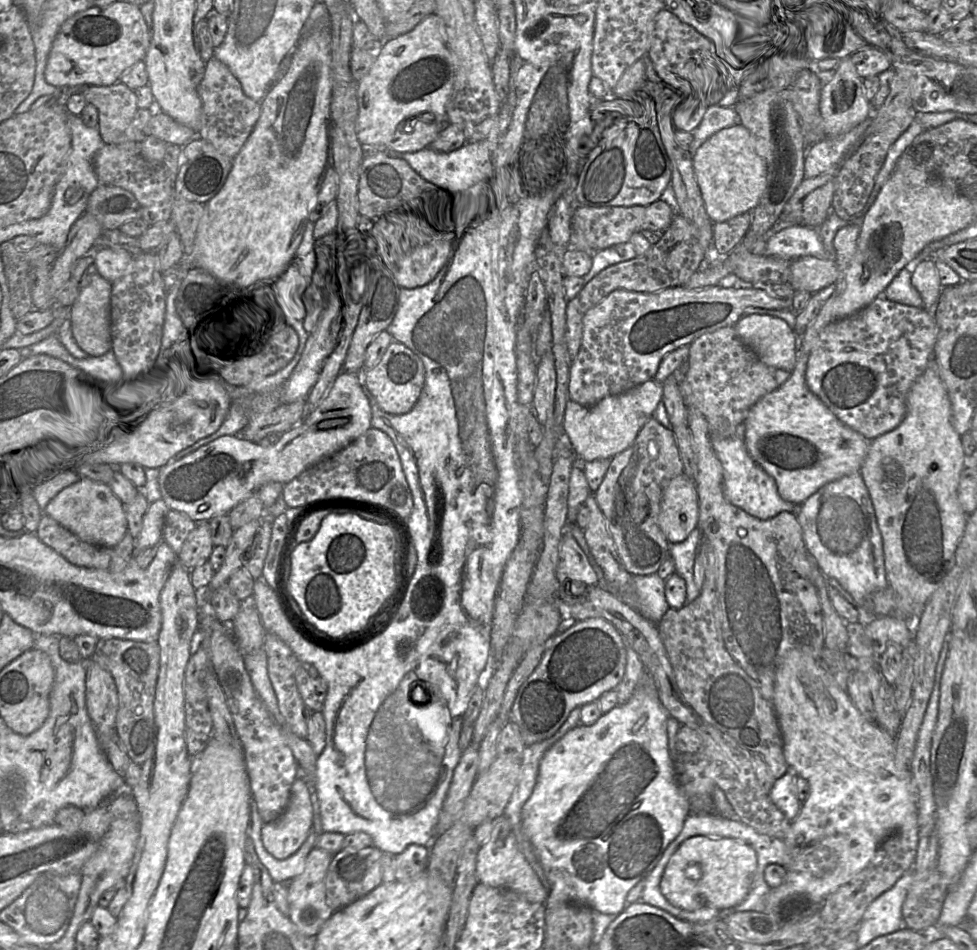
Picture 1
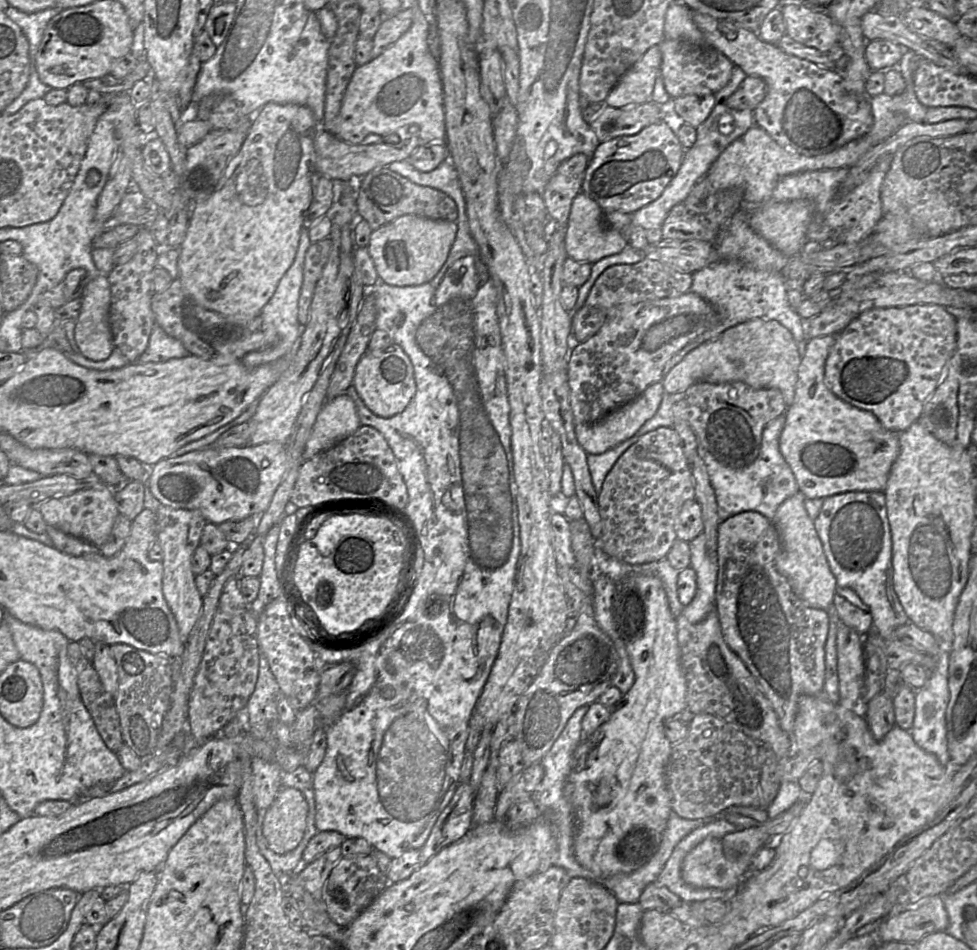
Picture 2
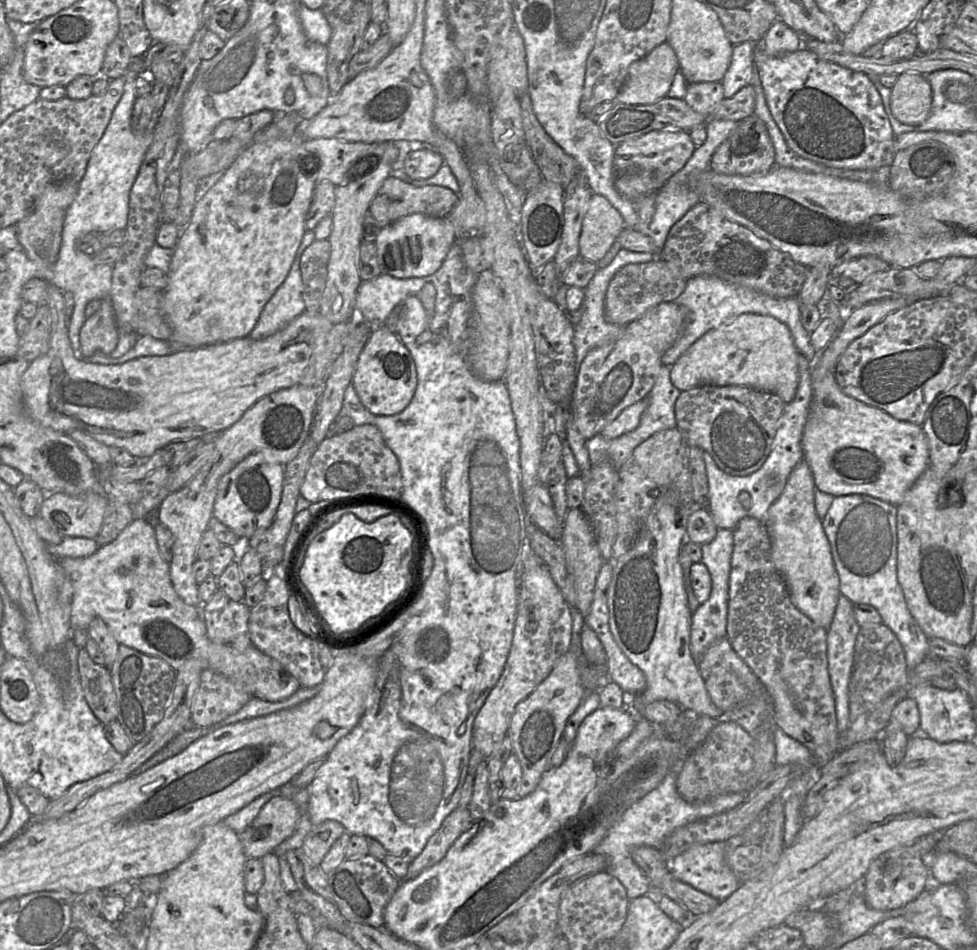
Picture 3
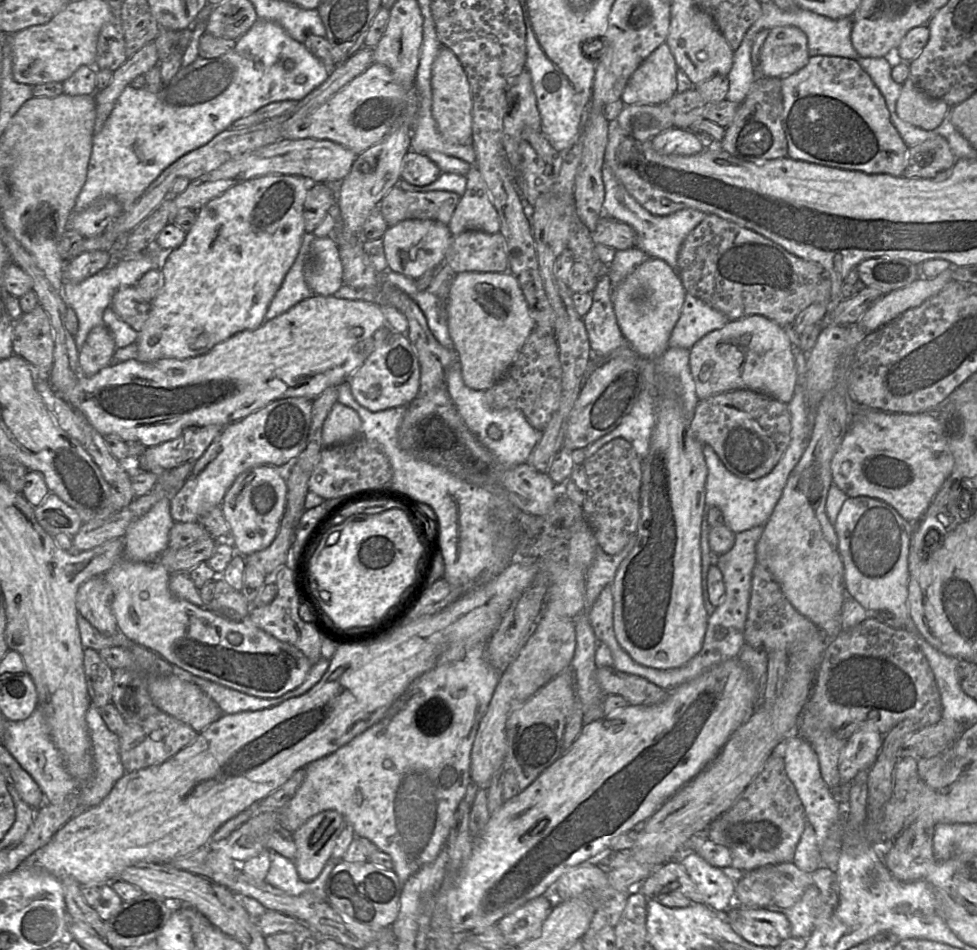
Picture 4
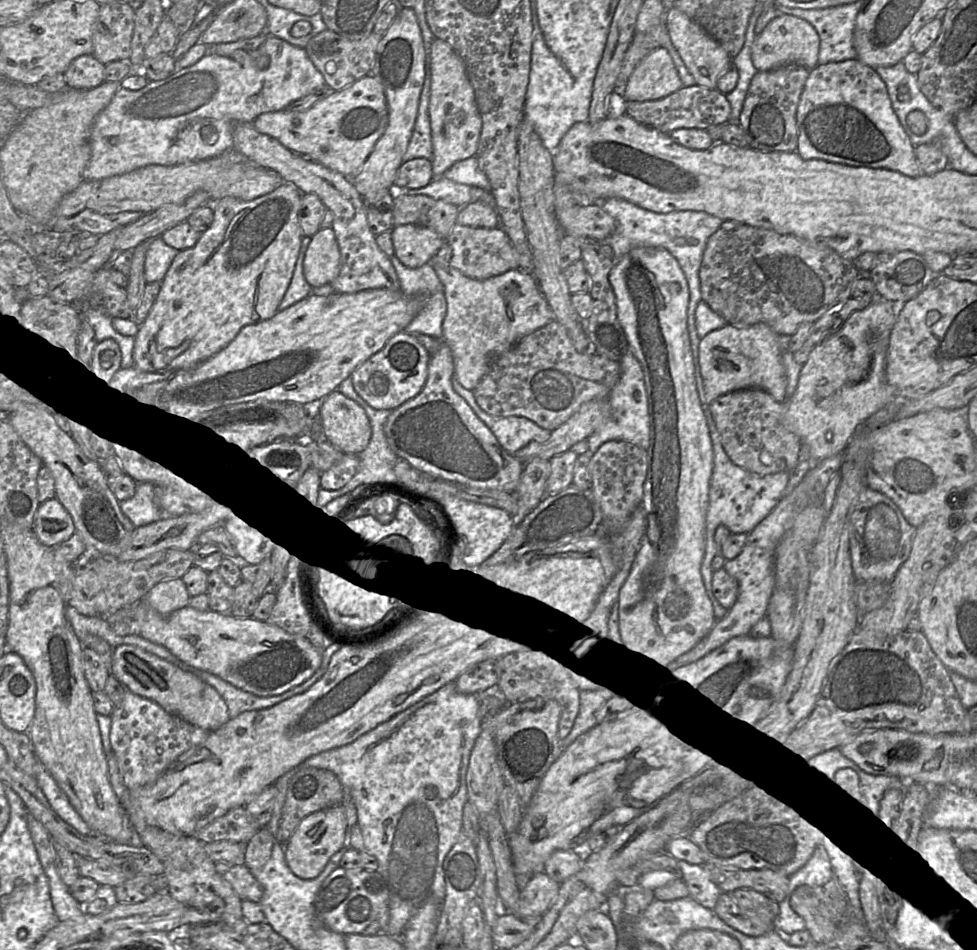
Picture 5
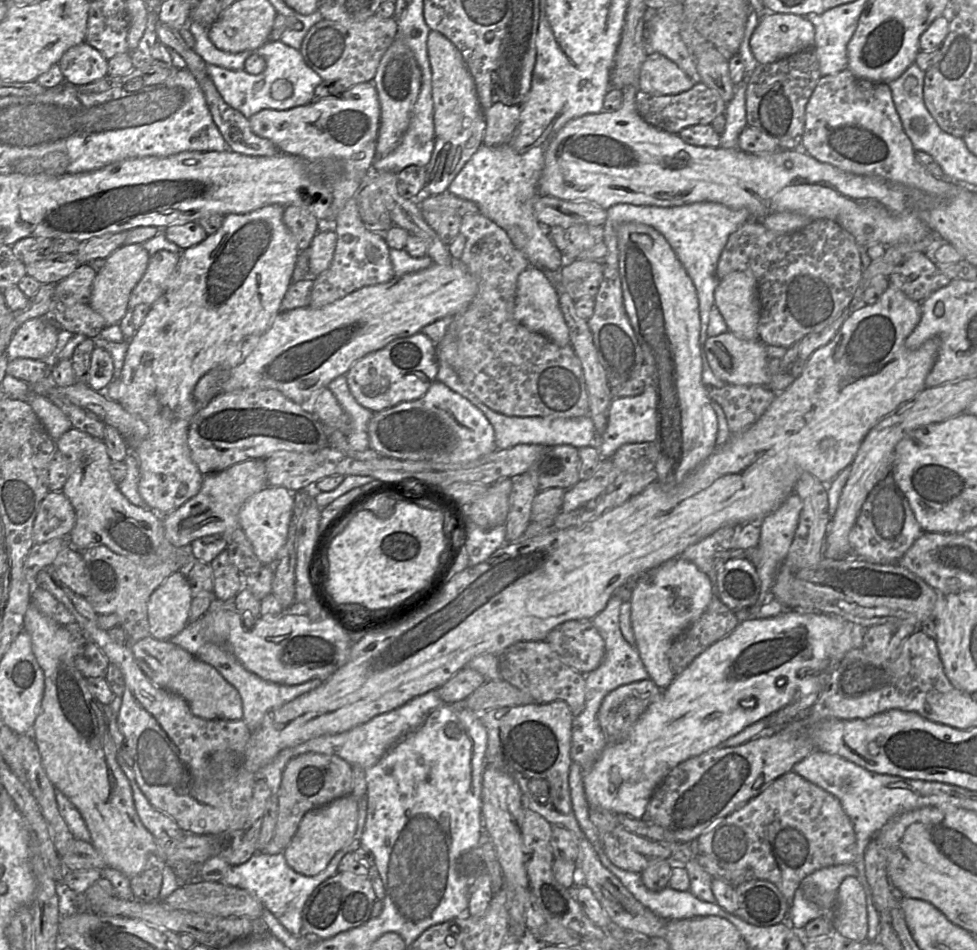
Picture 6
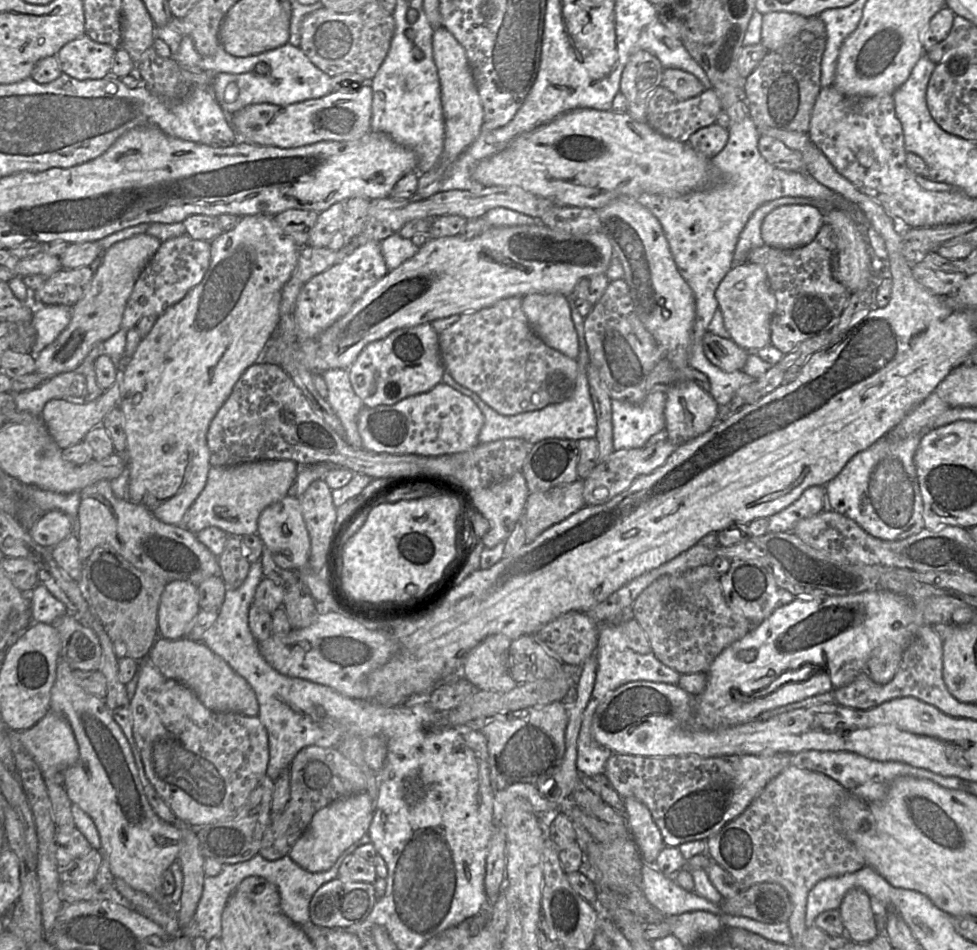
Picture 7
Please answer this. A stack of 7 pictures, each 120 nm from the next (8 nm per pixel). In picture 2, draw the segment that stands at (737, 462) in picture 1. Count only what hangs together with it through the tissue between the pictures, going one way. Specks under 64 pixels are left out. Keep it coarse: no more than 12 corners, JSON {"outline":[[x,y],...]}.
{"outline":[[785,413],[765,426],[758,457],[701,457],[719,523],[743,511],[772,520],[799,490],[780,451]]}

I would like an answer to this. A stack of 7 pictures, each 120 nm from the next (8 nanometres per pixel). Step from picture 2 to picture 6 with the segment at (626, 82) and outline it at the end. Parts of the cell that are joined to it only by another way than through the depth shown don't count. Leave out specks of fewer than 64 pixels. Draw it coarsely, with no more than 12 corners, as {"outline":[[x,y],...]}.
{"outline":[[650,51],[638,91],[677,95],[696,83],[674,62]]}

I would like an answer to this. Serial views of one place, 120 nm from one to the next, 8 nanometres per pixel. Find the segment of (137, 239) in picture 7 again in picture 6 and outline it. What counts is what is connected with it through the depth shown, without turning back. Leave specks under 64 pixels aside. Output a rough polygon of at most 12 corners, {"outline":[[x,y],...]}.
{"outline":[[123,245],[92,284],[91,307],[106,327],[120,323],[150,254]]}

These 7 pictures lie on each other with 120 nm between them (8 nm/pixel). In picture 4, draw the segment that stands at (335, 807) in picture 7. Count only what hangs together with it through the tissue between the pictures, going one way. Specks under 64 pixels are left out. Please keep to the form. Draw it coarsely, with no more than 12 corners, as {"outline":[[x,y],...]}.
{"outline":[[326,810],[292,832],[304,882],[330,860],[343,816]]}

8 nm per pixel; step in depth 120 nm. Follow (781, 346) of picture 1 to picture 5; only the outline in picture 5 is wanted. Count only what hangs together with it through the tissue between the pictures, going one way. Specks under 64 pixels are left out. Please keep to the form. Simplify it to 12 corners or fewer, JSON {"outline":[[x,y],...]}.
{"outline":[[760,322],[701,338],[706,405],[762,389],[785,402],[779,336]]}

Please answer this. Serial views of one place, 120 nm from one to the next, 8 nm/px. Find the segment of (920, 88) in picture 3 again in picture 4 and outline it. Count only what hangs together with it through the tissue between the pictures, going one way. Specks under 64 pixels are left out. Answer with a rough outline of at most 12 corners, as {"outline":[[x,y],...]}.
{"outline":[[902,83],[896,113],[926,130],[942,122],[949,106]]}

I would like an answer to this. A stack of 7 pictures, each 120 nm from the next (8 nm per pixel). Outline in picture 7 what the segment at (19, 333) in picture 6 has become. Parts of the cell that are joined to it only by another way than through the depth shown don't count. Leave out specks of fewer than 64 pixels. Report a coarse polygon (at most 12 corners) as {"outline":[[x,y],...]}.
{"outline":[[38,304],[33,315],[36,355],[68,326],[72,307]]}

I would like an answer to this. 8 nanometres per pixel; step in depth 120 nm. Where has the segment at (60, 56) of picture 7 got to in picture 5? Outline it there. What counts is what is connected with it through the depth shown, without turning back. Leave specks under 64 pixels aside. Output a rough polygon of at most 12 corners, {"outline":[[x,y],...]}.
{"outline":[[93,54],[75,58],[64,72],[73,89],[104,83],[105,65]]}

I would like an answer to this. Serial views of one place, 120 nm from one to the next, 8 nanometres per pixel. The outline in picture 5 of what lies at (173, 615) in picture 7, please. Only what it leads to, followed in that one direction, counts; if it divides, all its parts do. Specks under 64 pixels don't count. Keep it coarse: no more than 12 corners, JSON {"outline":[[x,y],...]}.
{"outline":[[181,577],[161,581],[144,600],[167,616],[188,606]]}

